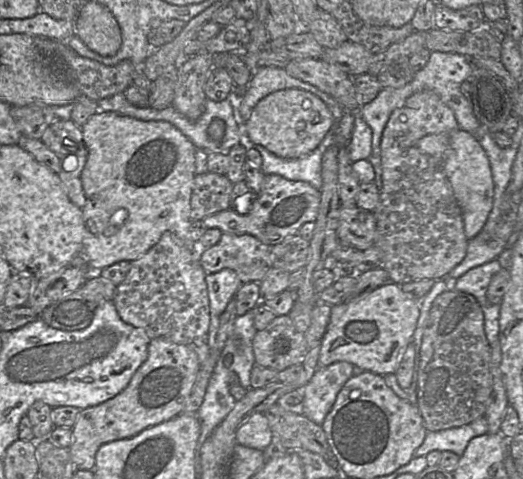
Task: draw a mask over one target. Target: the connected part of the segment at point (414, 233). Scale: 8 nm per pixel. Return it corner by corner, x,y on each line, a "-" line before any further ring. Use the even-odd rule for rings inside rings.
422,90
412,94
405,103
395,109
383,130
381,138
381,168
382,168
382,188
380,193
379,205
375,209
376,218
376,242
374,246
380,248
384,253
384,269
389,273
392,282
403,285
405,283
420,281
421,279
447,279
448,273
455,268
465,257
468,241
464,233
464,224
461,208
454,196
451,184
443,172
442,159
434,158
432,155
421,152
417,147
417,142
426,135
449,133
459,128
453,111
442,102
440,97
430,90

